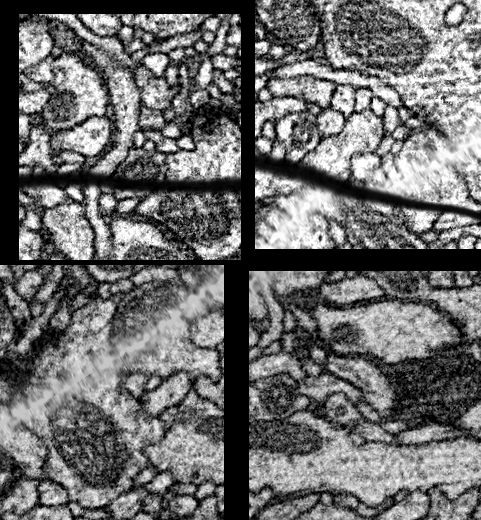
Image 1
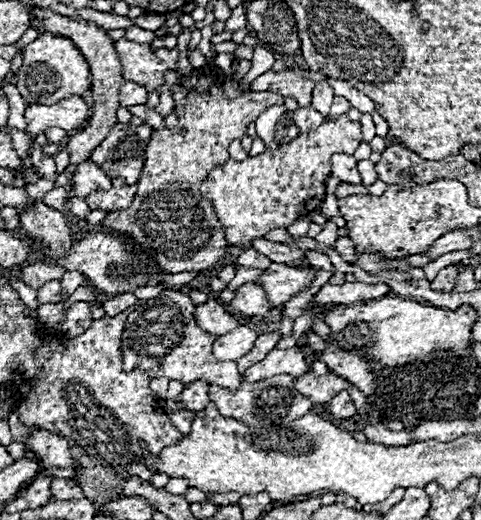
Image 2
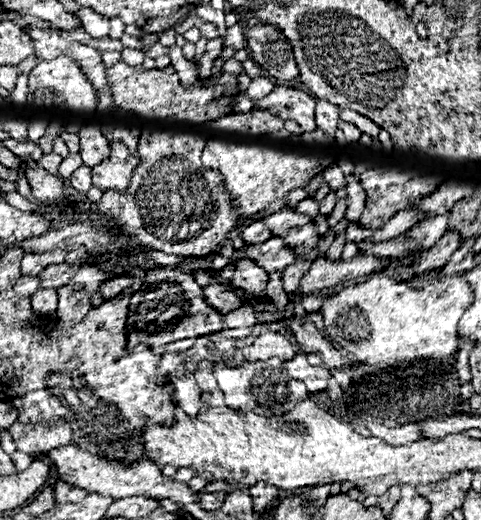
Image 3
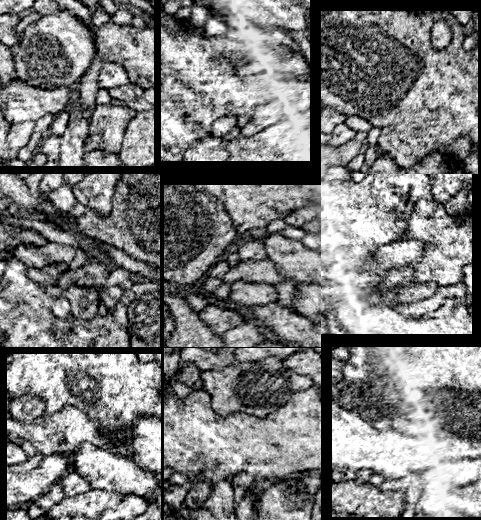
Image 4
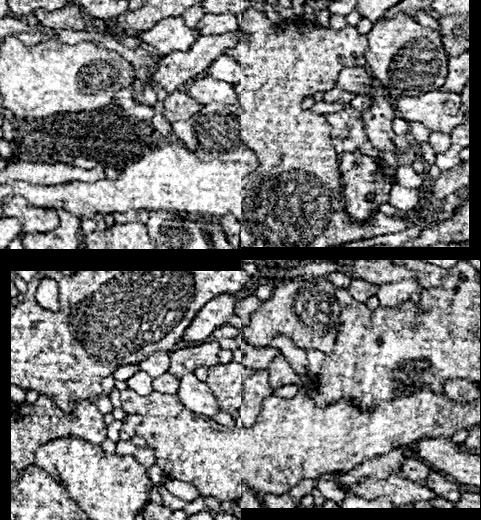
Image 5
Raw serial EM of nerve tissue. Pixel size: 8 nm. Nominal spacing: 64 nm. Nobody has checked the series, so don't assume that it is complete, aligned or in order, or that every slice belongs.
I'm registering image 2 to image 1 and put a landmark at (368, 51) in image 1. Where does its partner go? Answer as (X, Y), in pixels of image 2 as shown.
(343, 54)

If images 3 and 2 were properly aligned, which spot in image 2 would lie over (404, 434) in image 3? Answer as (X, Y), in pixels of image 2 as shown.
(412, 438)

